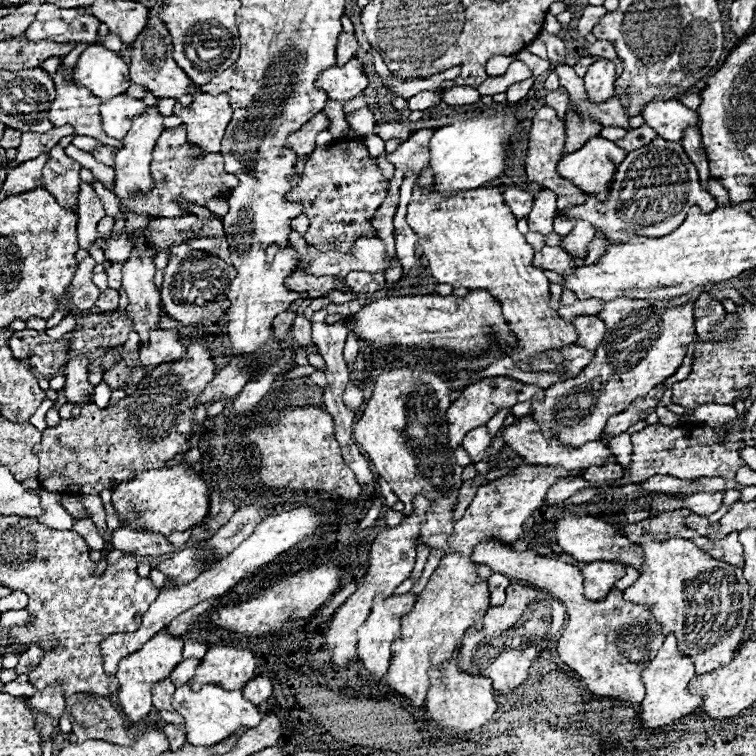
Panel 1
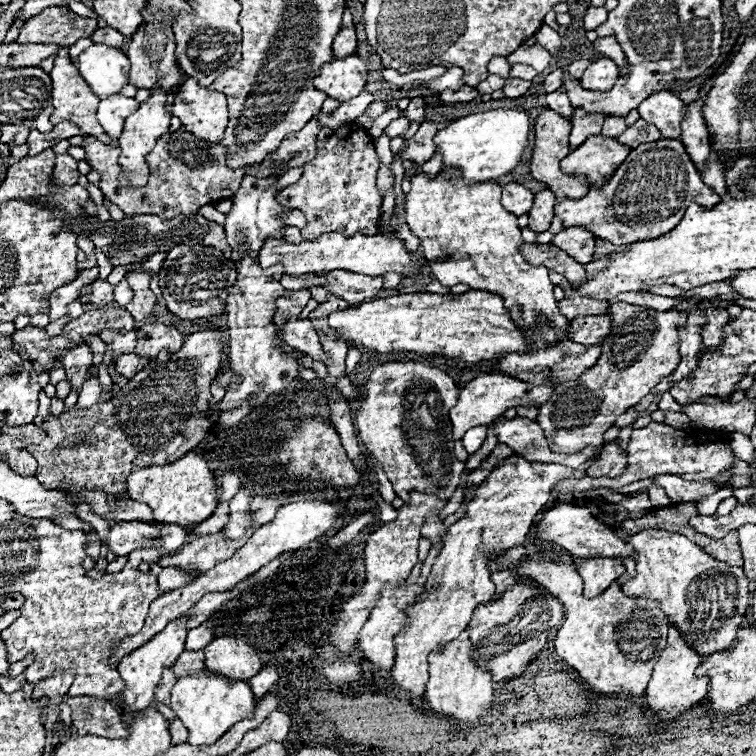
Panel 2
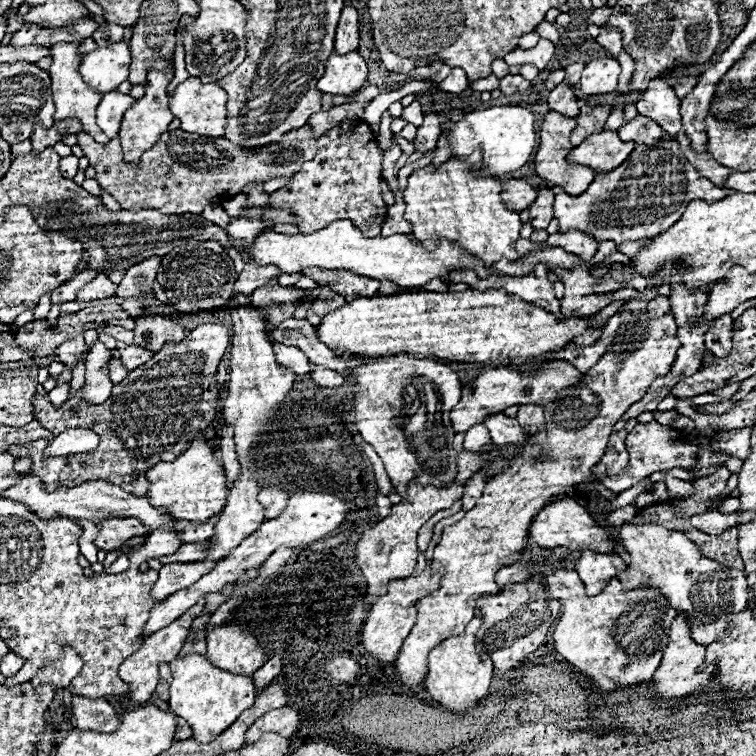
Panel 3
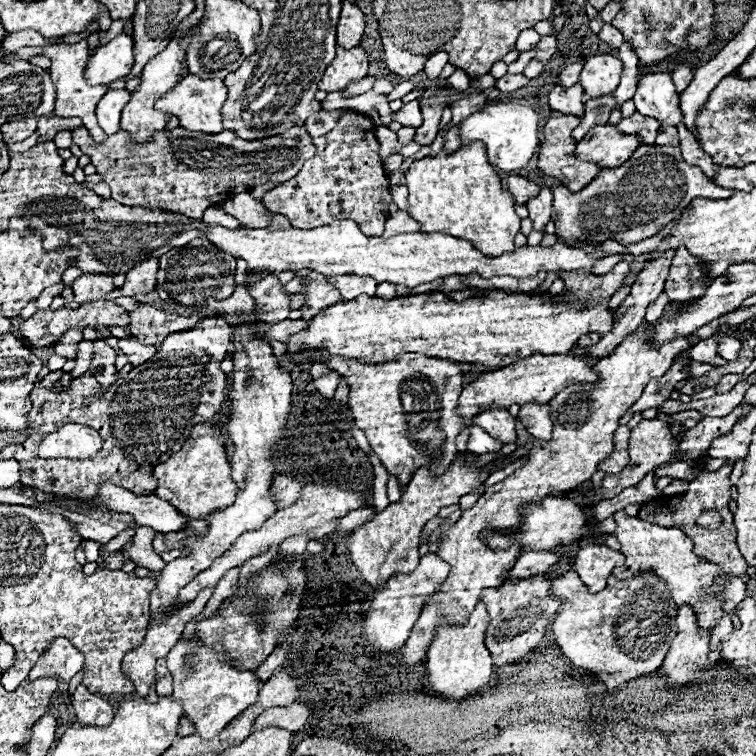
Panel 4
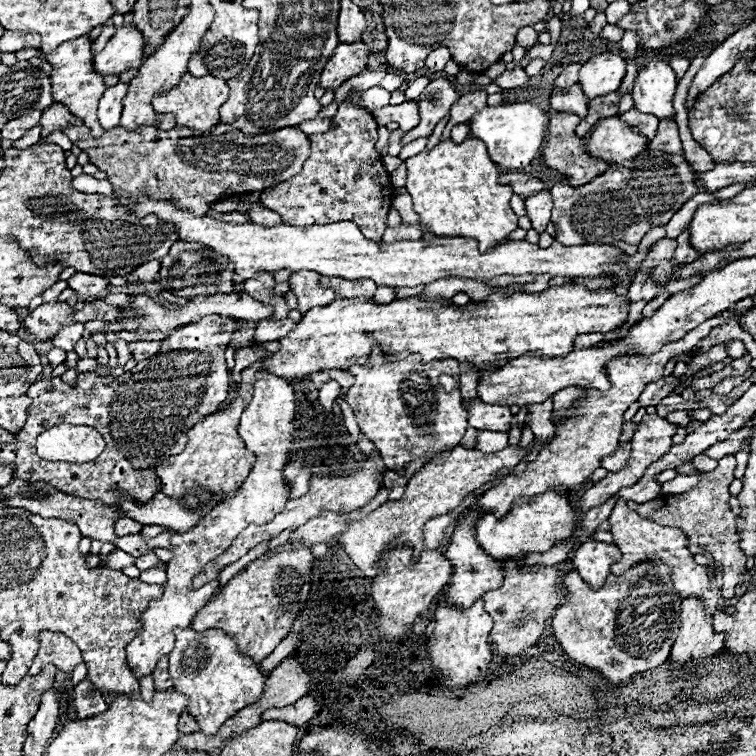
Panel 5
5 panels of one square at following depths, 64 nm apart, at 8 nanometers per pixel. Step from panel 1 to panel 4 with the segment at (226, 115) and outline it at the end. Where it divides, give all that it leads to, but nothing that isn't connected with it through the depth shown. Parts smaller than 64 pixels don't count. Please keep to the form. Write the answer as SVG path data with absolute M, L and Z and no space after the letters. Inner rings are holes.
M188 74L186 78L182 78L178 82L178 86L174 90L170 90L166 96L162 96L162 100L158 100L154 104L154 108L162 110L162 112L170 112L172 116L178 116L180 126L184 126L186 130L198 130L198 132L206 132L206 134L216 134L222 132L222 116L220 110L226 102L228 90L224 86L224 82L220 78L210 78L210 80L202 80L194 74Z

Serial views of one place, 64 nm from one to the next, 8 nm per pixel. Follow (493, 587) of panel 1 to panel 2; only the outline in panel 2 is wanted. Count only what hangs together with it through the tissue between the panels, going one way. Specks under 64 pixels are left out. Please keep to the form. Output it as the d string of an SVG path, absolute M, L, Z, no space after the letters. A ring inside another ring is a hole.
M498 570L498 572L492 574L492 582L496 584L496 594L494 594L494 598L500 598L506 586L518 582L518 576L516 576L514 572L510 572L510 570Z

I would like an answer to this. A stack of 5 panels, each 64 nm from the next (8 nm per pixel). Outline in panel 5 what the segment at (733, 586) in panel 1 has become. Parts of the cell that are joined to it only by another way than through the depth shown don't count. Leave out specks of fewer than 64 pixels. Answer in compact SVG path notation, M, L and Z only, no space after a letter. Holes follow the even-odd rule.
M618 500L614 504L614 510L608 518L610 522L610 532L614 536L614 544L618 544L620 552L622 552L622 558L618 562L612 564L612 574L614 576L620 576L622 572L626 572L630 566L650 558L650 560L660 560L664 564L668 564L672 568L672 582L674 582L674 590L686 598L686 596L698 596L704 600L706 604L706 610L708 614L712 616L718 608L718 600L722 598L720 596L720 590L716 584L710 584L708 582L708 574L706 574L706 566L700 566L694 562L694 556L688 552L686 548L686 536L678 530L678 528L670 528L670 526L660 526L652 520L646 520L642 516L638 516L634 510L630 510L626 506L624 500Z

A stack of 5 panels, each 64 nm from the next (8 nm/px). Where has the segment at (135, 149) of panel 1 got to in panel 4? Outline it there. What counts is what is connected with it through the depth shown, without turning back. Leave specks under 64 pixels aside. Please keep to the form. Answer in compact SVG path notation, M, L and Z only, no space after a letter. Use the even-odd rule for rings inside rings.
M194 24L190 28L184 30L182 36L172 36L170 44L166 46L166 50L162 50L160 54L156 54L142 70L142 76L140 76L140 86L132 92L132 98L130 98L130 104L126 104L126 108L122 110L122 120L120 120L120 128L130 132L134 136L134 142L146 142L150 140L150 136L158 130L164 130L170 114L166 112L158 112L154 110L154 102L158 98L162 98L166 92L170 92L170 88L174 88L178 84L178 76L182 72L182 64L186 62L186 52L188 52L188 46L190 46L190 40L192 36L198 32L198 26L200 24Z

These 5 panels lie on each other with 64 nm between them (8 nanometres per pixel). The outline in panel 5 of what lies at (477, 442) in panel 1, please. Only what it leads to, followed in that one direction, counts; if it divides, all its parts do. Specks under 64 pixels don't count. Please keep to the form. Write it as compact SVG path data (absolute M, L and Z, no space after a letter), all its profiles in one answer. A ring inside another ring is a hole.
M484 430L478 434L478 444L476 448L480 448L482 452L494 452L498 448L506 448L508 446L508 434L506 432L490 432Z

